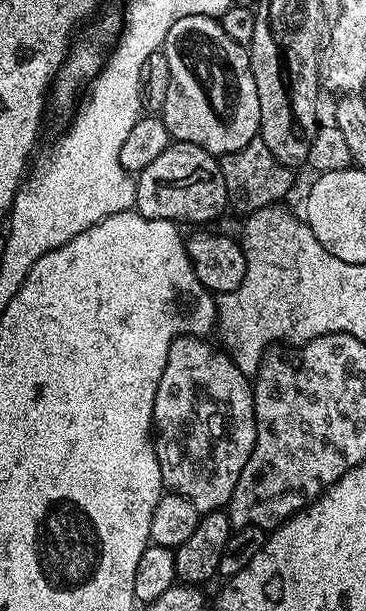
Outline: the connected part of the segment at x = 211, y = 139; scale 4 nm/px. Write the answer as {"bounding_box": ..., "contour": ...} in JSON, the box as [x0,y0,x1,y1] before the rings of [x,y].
{"bounding_box":[163,16,261,156],"contour":[[[183,16],[183,20],[175,20],[175,24],[171,24],[171,32],[167,32],[163,52],[167,56],[167,66],[171,68],[171,84],[163,107],[163,121],[169,129],[170,139],[190,142],[208,154],[224,156],[258,137],[261,128],[259,92],[255,88],[248,49],[227,36],[218,19]]]}

